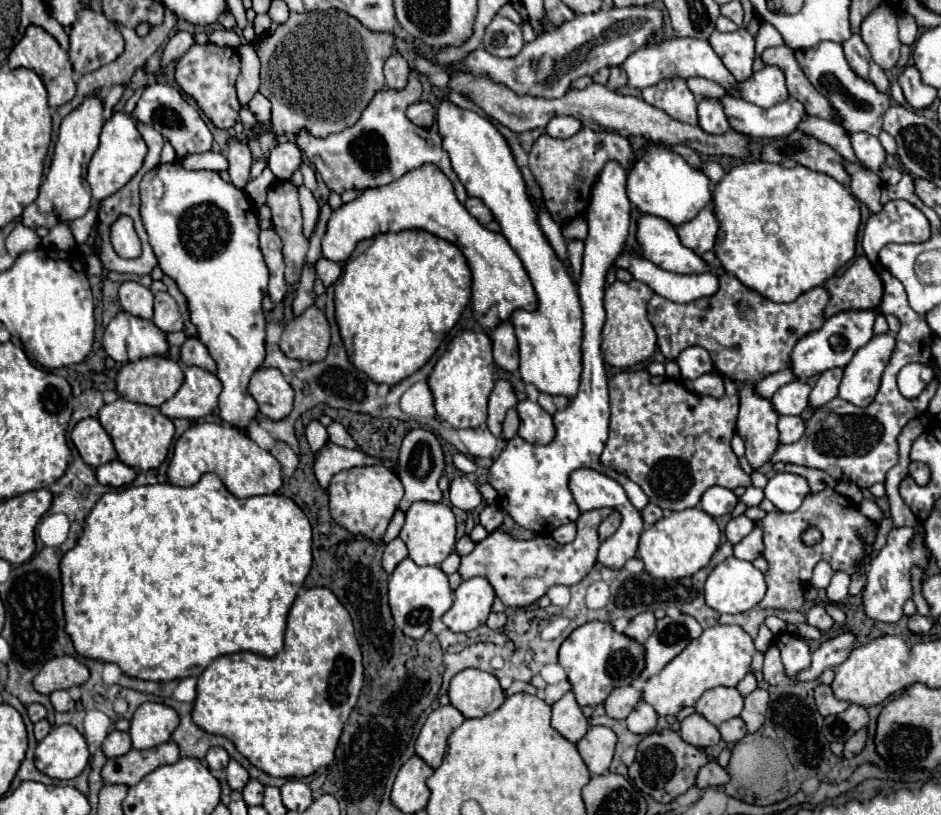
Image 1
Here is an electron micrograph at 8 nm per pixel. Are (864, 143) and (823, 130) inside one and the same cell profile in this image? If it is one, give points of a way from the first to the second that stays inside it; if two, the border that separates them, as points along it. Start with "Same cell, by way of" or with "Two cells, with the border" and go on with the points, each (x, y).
Two cells, with the border (848, 134), (851, 142), (851, 149), (853, 153), (855, 153), (855, 155), (863, 162), (863, 165)

